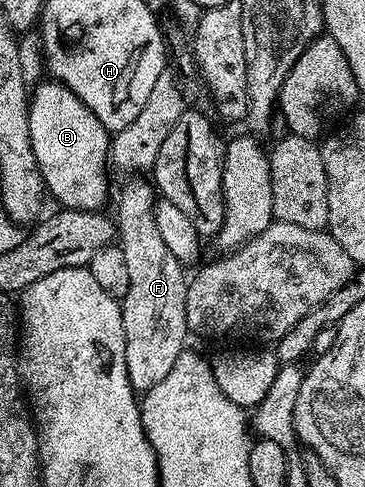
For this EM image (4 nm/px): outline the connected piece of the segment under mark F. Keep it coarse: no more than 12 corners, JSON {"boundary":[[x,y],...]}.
{"boundary":[[126,262],[132,389],[154,388],[190,338],[185,267]]}

